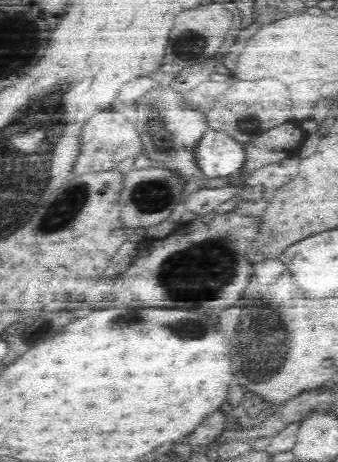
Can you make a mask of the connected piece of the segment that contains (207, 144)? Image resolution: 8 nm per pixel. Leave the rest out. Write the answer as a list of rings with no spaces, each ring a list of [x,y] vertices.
[[[208,127],[193,147],[193,158],[204,177],[228,177],[242,165],[245,153],[233,137]]]

